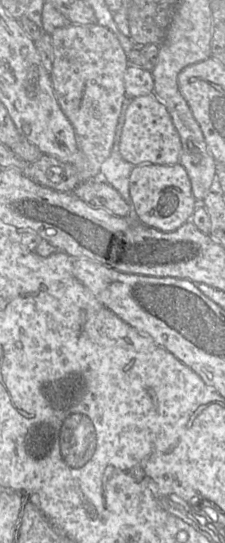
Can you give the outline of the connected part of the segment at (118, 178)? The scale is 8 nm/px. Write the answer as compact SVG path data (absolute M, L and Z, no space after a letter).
M126 96L116 129L114 145L110 156L101 165L99 178L102 178L105 182L115 188L125 202L130 205L132 210L129 192L129 175L134 165L124 160L119 153L119 140L124 124L125 111L131 99L132 98L127 98Z

